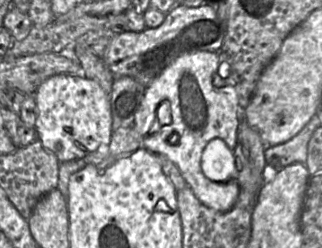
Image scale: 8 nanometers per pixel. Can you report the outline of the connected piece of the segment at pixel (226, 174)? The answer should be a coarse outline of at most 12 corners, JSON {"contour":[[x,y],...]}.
{"contour":[[219,138],[201,157],[205,176],[237,181],[233,150]]}

